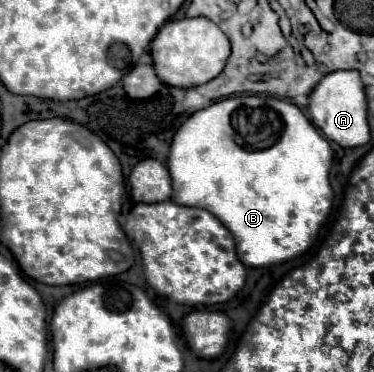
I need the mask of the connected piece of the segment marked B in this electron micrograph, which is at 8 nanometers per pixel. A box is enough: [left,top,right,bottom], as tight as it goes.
[167,95,333,268]

